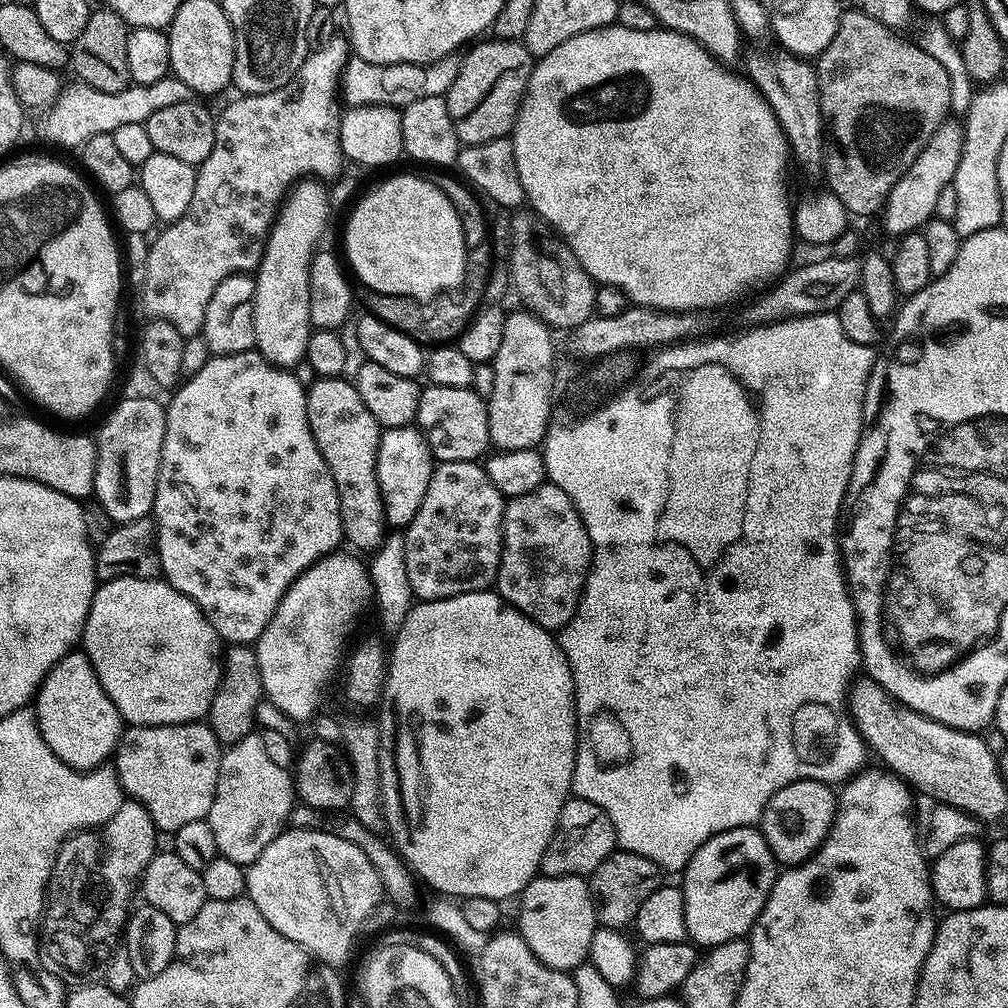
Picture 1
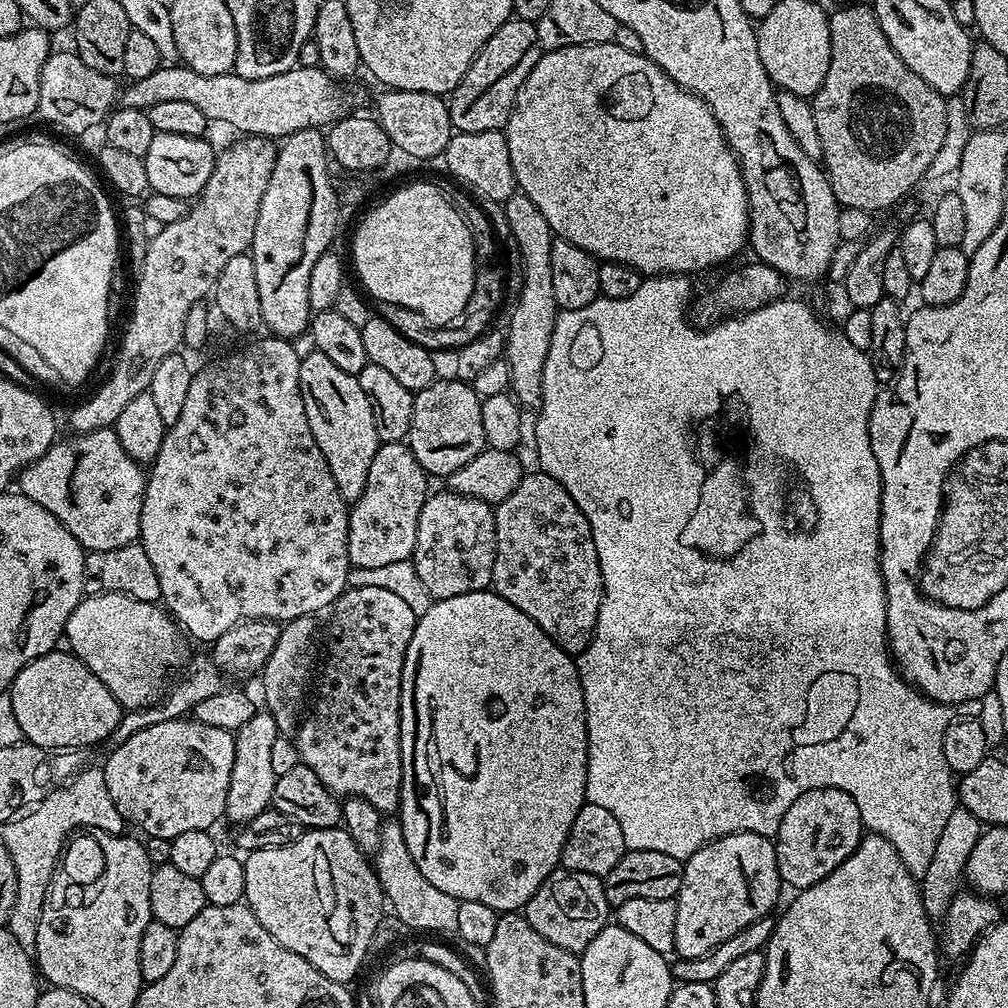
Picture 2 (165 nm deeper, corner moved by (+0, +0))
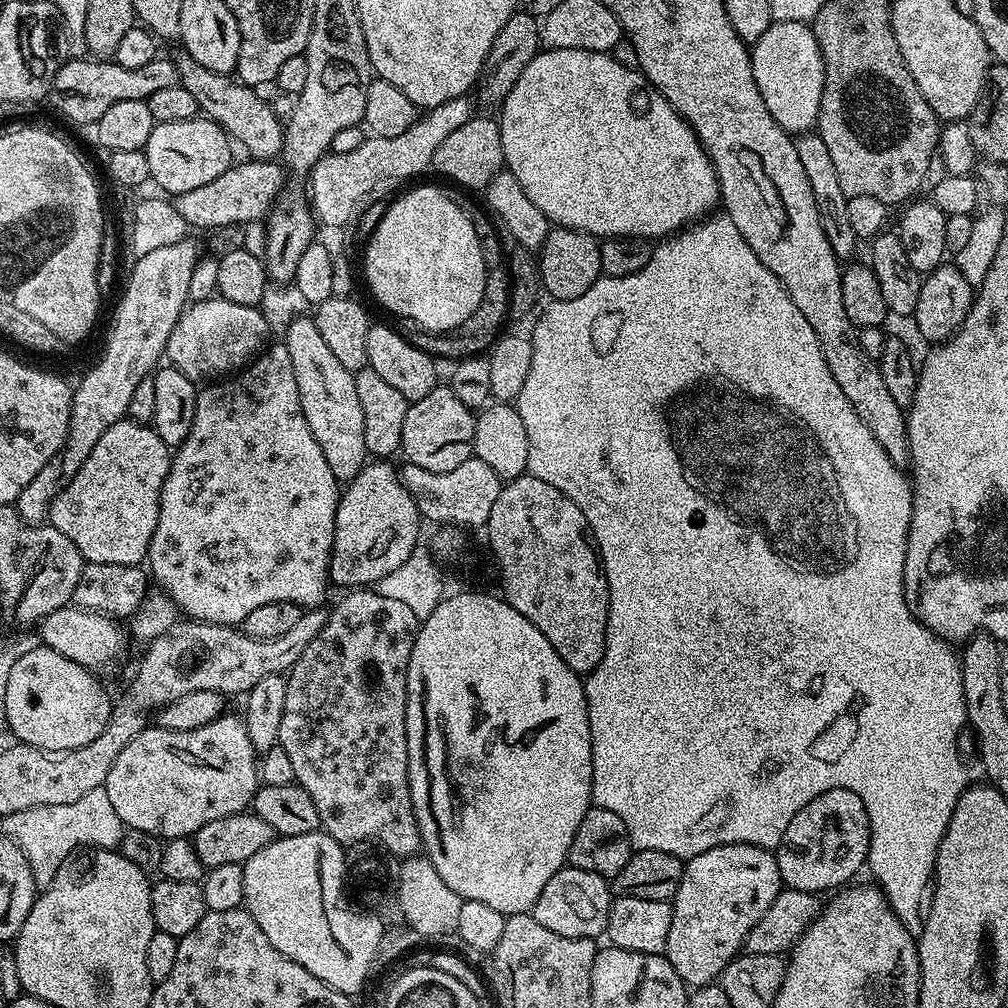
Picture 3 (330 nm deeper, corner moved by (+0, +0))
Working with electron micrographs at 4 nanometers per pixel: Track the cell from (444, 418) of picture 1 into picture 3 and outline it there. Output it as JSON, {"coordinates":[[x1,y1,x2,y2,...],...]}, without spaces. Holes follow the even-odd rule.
{"coordinates":[[438,386,430,390,426,398,418,398,409,403,400,443,402,456,405,456,403,459,431,472,454,470,454,466,462,466,462,462,473,459,475,425,473,409,459,401,458,394,454,394,451,386]]}

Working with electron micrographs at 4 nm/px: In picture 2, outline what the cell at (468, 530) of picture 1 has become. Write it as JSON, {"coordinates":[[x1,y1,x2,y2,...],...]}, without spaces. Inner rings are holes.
{"coordinates":[[451,490,433,491,418,514,418,534,410,557,433,601,492,588,496,557,496,514,493,505]]}

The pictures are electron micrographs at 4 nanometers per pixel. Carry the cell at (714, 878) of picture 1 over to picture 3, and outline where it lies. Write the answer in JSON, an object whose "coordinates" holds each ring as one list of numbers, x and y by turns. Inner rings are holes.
{"coordinates":[[753,844,714,846,714,850,706,850,685,863,682,882,671,901,672,921,666,953,670,966,674,966,685,985,693,989,702,988,723,977,724,967,736,959,744,947,746,934,750,934,754,922,758,922,758,918,766,914,766,909,770,907,770,902,774,902,781,887,782,881,775,855,769,849]]}

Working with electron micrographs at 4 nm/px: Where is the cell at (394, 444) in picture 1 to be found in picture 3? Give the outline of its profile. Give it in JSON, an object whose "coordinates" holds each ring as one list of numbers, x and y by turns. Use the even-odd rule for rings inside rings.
{"coordinates":[[368,462,353,480,347,481,340,493,338,510,334,518,332,553,328,556,328,579,333,585,341,584,344,590,360,590,373,586,380,578,406,562,418,547,422,517,410,490,400,481,399,471,388,462]]}

